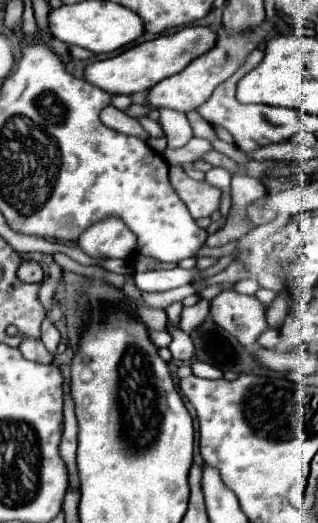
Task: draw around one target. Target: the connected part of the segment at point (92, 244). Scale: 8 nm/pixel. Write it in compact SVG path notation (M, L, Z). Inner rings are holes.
M101 219L79 237L79 247L91 257L127 259L135 251L135 233L121 219Z

